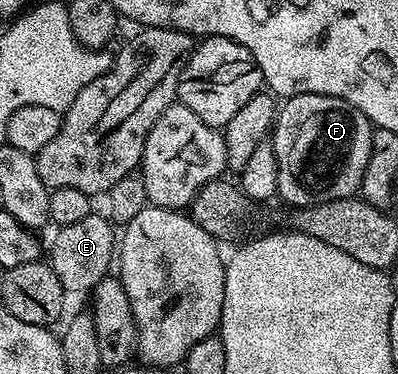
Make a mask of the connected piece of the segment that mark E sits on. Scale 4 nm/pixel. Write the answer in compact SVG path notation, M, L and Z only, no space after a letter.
M91 214L87 218L83 218L80 222L71 222L71 226L63 226L54 231L53 245L48 245L47 248L47 263L55 270L55 278L59 278L59 282L64 286L66 293L73 294L73 292L85 292L85 294L92 293L96 288L97 283L104 280L106 276L110 275L112 266L115 264L115 249L119 244L119 236L115 231L113 233L114 225L110 223L104 215Z

